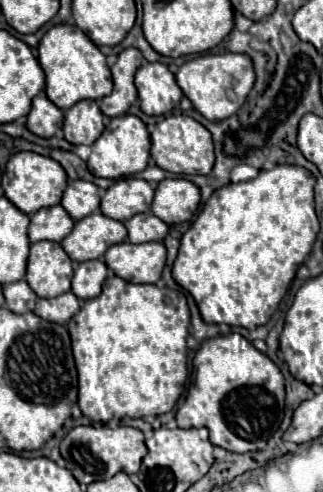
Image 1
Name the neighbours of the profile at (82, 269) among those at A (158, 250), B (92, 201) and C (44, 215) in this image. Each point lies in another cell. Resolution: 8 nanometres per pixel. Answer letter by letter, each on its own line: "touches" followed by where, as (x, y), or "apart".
A: touches (106, 265)
B: apart
C: apart

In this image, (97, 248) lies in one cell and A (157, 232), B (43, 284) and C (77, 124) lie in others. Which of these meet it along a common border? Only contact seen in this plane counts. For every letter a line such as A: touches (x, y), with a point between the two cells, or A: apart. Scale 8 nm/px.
A: touches (127, 231)
B: touches (67, 253)
C: apart

